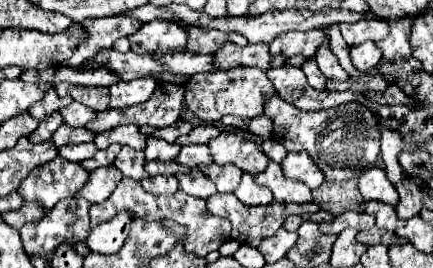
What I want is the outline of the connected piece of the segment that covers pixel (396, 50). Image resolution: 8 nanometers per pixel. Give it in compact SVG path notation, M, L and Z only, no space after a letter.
M403 18L403 22L391 22L391 30L387 38L379 40L377 46L383 50L383 60L395 62L399 58L409 58L411 48L409 48L409 34L411 34L411 18Z

